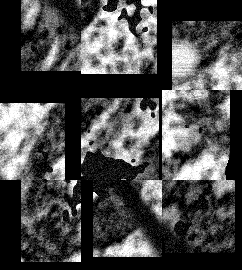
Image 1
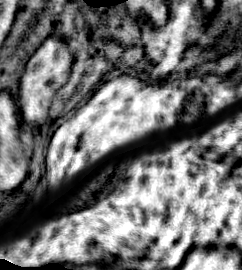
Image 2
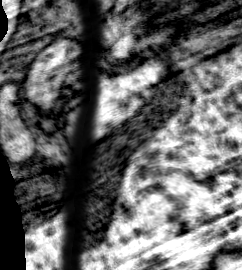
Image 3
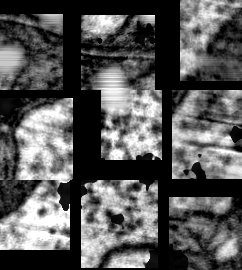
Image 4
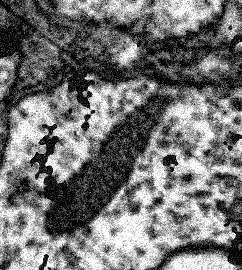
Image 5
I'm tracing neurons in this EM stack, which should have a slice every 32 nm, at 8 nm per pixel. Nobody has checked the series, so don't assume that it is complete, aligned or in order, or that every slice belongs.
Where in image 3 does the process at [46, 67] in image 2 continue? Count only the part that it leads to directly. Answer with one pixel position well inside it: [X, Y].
[59, 59]

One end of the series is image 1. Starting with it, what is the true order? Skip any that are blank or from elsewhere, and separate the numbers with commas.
1, 2, 3, 4, 5

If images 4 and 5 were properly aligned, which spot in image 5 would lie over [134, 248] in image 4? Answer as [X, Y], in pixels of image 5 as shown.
[201, 252]

